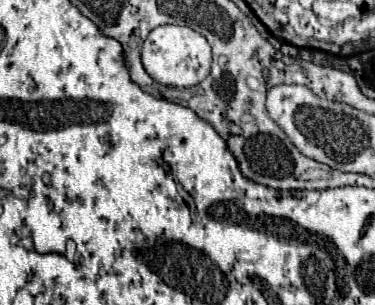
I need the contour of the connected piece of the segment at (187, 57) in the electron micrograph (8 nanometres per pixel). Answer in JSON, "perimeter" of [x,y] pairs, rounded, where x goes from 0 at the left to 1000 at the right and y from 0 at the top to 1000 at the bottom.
{"perimeter":[[[427,82],[400,102],[379,154],[379,207],[389,239],[432,279],[453,285],[517,285],[533,272],[565,213],[565,167],[544,115],[485,82]]]}

